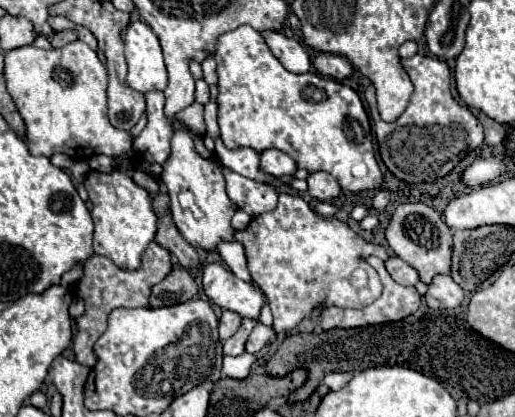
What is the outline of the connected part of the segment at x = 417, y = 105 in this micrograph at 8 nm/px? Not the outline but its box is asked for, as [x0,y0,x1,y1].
[365,55,483,183]

